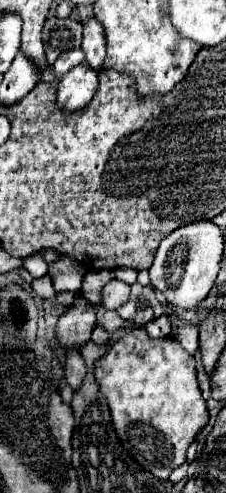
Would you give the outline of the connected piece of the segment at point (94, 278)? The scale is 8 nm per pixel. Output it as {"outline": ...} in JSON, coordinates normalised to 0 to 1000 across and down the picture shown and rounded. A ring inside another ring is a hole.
{"outline":[[[434,548],[434,552],[389,552],[381,568],[363,572],[363,600],[398,609],[416,621],[442,621],[442,600],[451,600],[451,580],[504,564],[504,548]]]}

